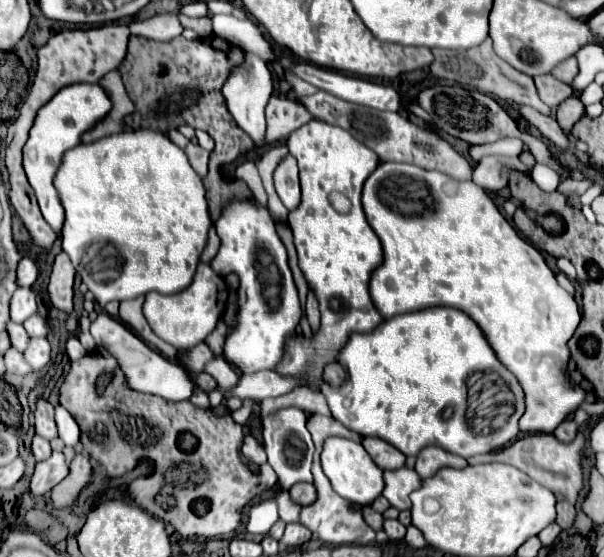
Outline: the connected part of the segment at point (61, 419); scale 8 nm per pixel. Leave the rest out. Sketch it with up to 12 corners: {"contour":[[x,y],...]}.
{"contour":[[55,405],[59,437],[65,445],[79,443],[79,425],[63,405]]}

